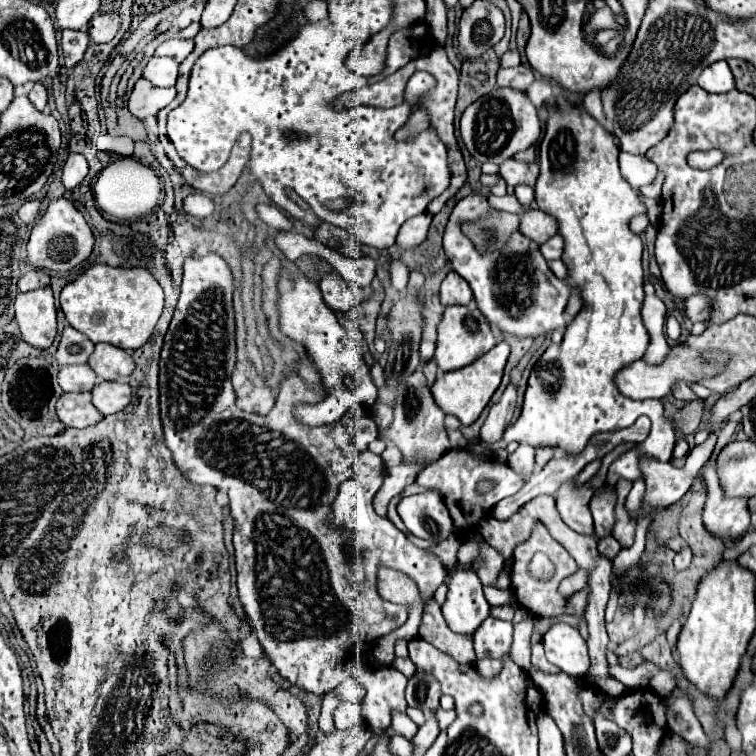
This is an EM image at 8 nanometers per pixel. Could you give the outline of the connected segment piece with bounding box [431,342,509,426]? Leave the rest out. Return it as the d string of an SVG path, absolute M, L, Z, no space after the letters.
M499 342L495 348L491 348L485 356L481 356L481 358L475 360L473 364L463 366L461 370L445 372L445 374L443 374L441 378L437 378L435 384L431 386L433 398L437 400L439 408L441 408L445 414L457 416L457 418L461 420L461 424L465 424L465 426L473 424L473 422L479 418L479 414L483 412L483 408L487 406L487 402L491 400L491 396L493 396L493 392L497 390L497 386L501 384L501 376L503 376L507 358L509 358L509 344L507 344L507 342Z

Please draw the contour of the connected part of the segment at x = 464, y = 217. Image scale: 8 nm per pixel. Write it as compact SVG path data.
M471 194L455 204L443 234L443 248L451 268L469 282L477 308L485 314L493 328L517 338L537 338L541 334L553 332L555 328L563 328L563 312L571 296L571 286L551 272L539 250L539 244L517 230L503 248L479 252L475 244L463 234L461 226L465 222L489 218L493 210L495 208L483 194Z

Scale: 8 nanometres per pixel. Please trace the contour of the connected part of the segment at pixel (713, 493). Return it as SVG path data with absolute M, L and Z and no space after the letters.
M707 462L703 468L707 484L707 504L703 510L703 522L709 532L727 540L735 540L749 530L749 508L747 498L729 498L723 494L723 486L717 478L715 468Z

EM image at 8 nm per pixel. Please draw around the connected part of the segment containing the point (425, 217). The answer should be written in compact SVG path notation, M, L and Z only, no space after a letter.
M427 212L421 214L421 216L409 218L397 234L397 246L401 250L415 250L417 246L421 246L427 238L429 224L431 224L431 216Z

